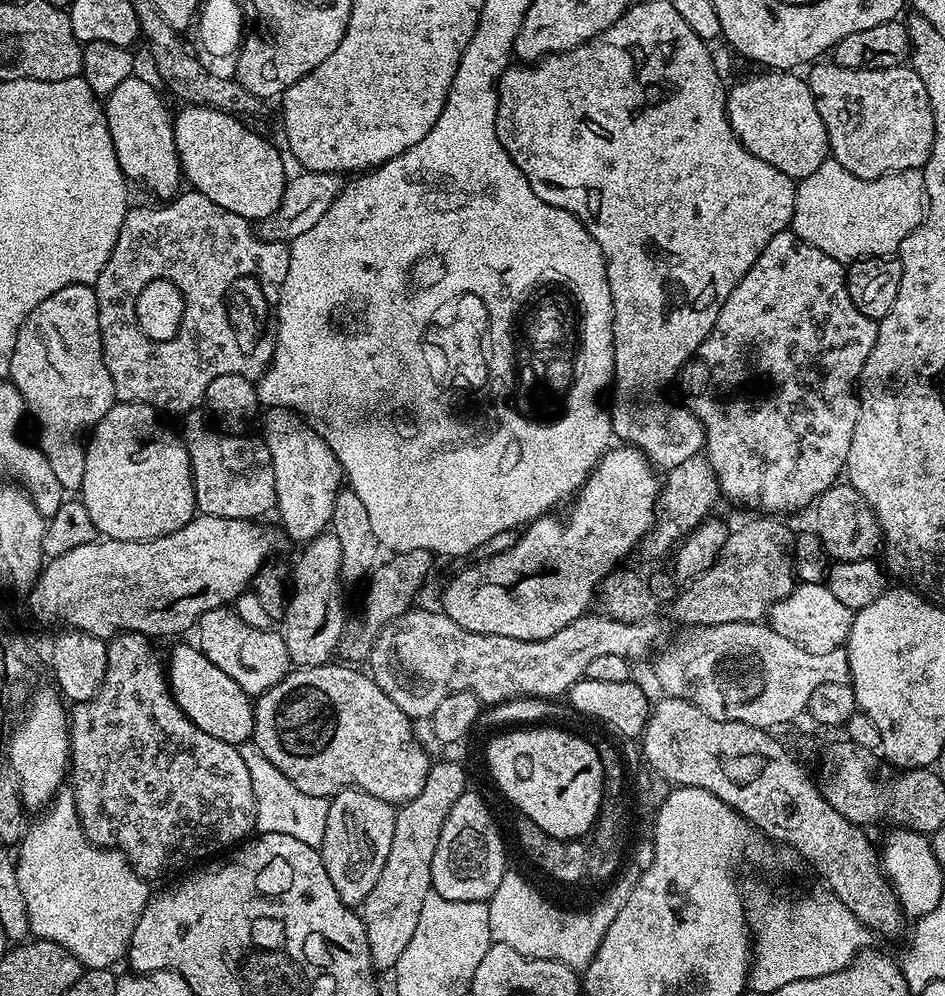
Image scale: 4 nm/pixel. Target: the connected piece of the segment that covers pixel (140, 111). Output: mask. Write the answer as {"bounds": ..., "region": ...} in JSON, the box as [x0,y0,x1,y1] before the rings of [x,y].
{"bounds":[103,74,182,202],"region":[[[140,74],[126,78],[126,82],[110,90],[103,101],[104,117],[114,142],[118,166],[125,177],[133,185],[141,184],[146,191],[153,192],[157,201],[167,202],[181,191],[182,173],[172,129],[174,116],[171,111],[168,113],[163,98],[156,93],[157,85],[153,84],[143,80]]]}

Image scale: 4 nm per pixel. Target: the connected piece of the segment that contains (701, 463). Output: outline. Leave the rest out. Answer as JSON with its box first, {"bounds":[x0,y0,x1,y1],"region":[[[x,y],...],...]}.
{"bounds":[638,454,722,560],"region":[[[701,454],[694,458],[686,458],[682,466],[674,466],[667,469],[660,485],[660,495],[656,497],[656,518],[652,527],[640,538],[638,552],[650,559],[656,560],[659,556],[668,553],[688,533],[692,532],[703,520],[713,515],[712,507],[716,499],[721,499],[722,493],[714,470],[710,466],[708,457]]]}

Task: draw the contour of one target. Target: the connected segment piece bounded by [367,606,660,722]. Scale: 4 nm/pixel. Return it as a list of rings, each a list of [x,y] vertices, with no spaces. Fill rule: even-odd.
[[[413,606],[375,633],[373,640],[376,641],[368,652],[367,667],[372,681],[380,687],[382,694],[386,694],[386,698],[390,698],[398,710],[416,722],[431,718],[445,698],[459,692],[473,692],[488,706],[517,698],[560,698],[581,680],[586,666],[590,666],[594,658],[602,654],[629,658],[644,656],[660,632],[656,622],[627,624],[621,620],[611,620],[603,614],[592,615],[579,616],[570,622],[570,626],[558,630],[558,634],[550,634],[550,638],[545,640],[519,640],[502,638],[498,634],[474,634],[470,630],[462,630],[462,626],[458,626],[458,622],[454,622],[442,610],[431,612],[428,608]]]

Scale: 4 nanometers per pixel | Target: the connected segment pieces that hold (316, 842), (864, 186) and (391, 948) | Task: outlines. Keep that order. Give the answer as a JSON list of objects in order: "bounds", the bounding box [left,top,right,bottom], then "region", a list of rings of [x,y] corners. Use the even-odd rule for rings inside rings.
[{"bounds":[239,742,328,849],"region":[[[249,742],[239,745],[242,758],[246,762],[246,770],[250,770],[250,782],[254,782],[254,798],[256,799],[255,831],[263,834],[290,834],[290,838],[298,838],[298,842],[306,842],[306,846],[319,849],[322,838],[326,834],[326,814],[328,800],[323,796],[302,794],[270,758],[266,758],[255,744]]]},{"bounds":[790,158,925,262],"region":[[[829,158],[814,174],[796,184],[790,231],[802,238],[802,242],[818,246],[822,254],[830,254],[830,258],[841,262],[860,260],[863,256],[891,257],[899,253],[901,242],[924,221],[925,211],[921,169],[911,168],[863,180]]]},{"bounds":[362,760,468,969],"region":[[[440,760],[437,764],[435,761],[429,767],[426,786],[418,798],[399,805],[390,858],[386,858],[378,883],[362,905],[366,938],[377,969],[395,969],[398,958],[402,958],[402,950],[410,946],[410,938],[414,938],[414,930],[418,930],[418,918],[422,918],[422,902],[426,902],[432,892],[432,863],[434,850],[438,850],[438,834],[442,834],[442,822],[446,814],[450,814],[450,806],[458,802],[468,787],[468,776],[462,765],[452,760]]]}]

